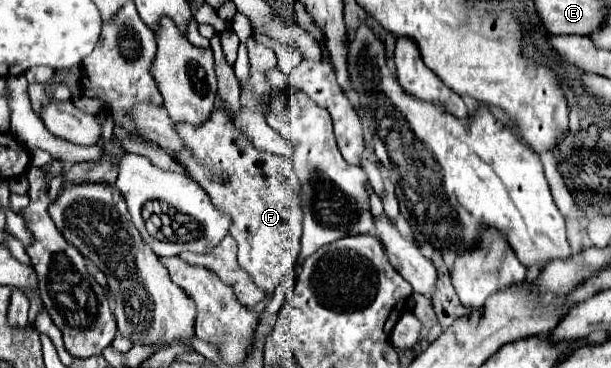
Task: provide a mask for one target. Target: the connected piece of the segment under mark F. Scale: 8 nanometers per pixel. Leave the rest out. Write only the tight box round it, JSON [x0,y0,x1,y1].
[175,106,303,292]

